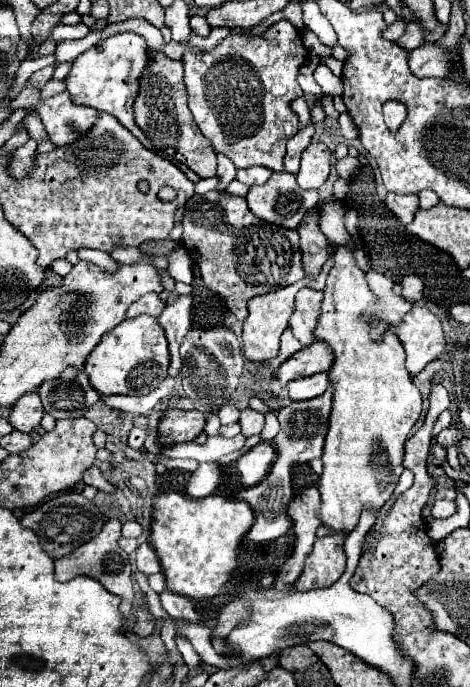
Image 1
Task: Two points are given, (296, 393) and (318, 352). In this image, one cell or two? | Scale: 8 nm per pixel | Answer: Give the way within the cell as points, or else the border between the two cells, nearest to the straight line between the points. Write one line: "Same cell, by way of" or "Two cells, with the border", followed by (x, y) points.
Two cells, with the border (287, 386), (290, 382), (292, 382), (292, 380), (299, 380), (300, 378), (305, 378), (306, 376), (318, 375), (319, 373), (328, 373)

